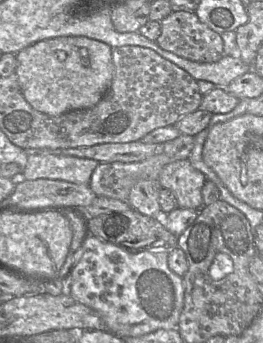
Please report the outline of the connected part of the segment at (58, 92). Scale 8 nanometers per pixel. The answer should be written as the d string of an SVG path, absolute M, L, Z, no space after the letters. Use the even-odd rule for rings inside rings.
M87 37L42 40L19 51L16 59L24 98L35 110L50 116L94 107L105 97L114 77L112 48Z

